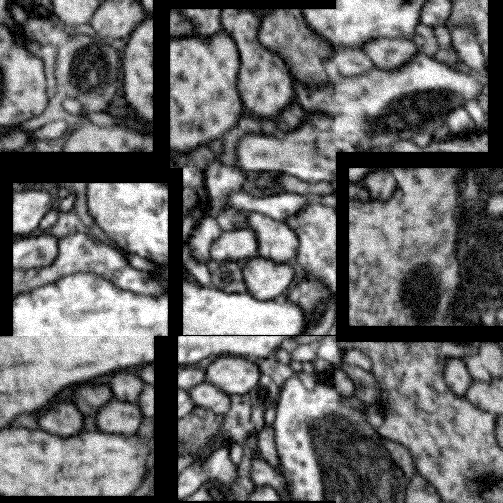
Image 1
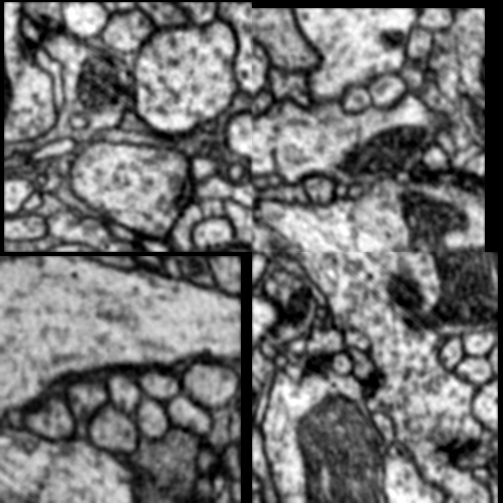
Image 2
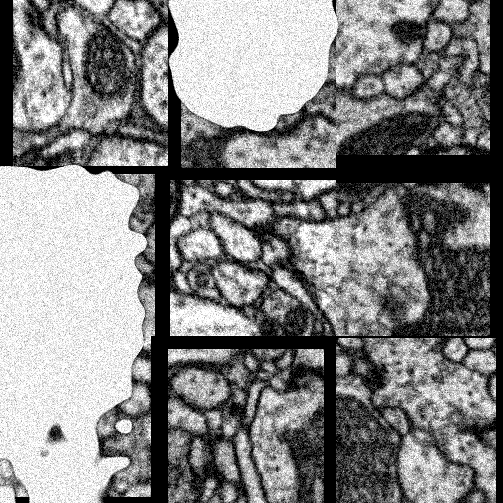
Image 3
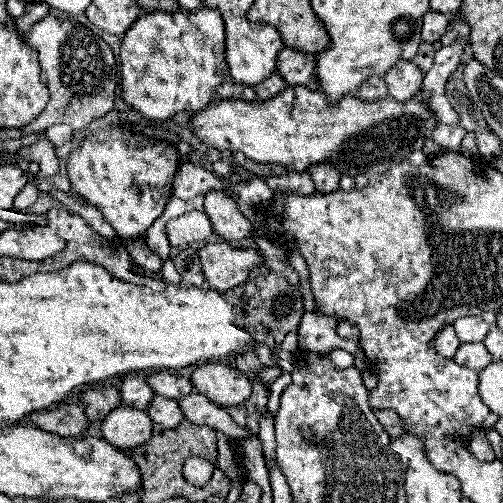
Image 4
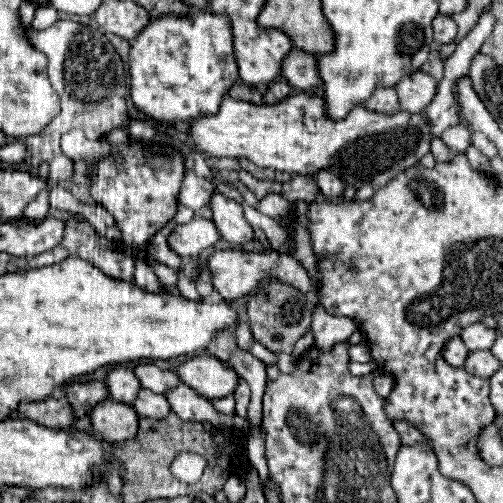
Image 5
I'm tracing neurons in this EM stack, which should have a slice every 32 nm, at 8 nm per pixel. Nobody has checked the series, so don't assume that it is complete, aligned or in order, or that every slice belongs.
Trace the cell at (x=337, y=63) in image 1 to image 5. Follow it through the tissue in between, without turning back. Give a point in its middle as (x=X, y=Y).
(x=385, y=100)

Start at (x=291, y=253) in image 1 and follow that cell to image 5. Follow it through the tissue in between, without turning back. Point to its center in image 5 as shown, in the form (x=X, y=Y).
(x=233, y=228)

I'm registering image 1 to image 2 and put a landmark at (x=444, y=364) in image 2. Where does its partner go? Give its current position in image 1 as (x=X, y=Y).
(x=452, y=390)

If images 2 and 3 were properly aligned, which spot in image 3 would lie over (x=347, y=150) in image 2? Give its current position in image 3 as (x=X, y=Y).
(x=355, y=136)

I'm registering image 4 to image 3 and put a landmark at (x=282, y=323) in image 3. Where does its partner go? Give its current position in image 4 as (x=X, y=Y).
(x=270, y=306)

